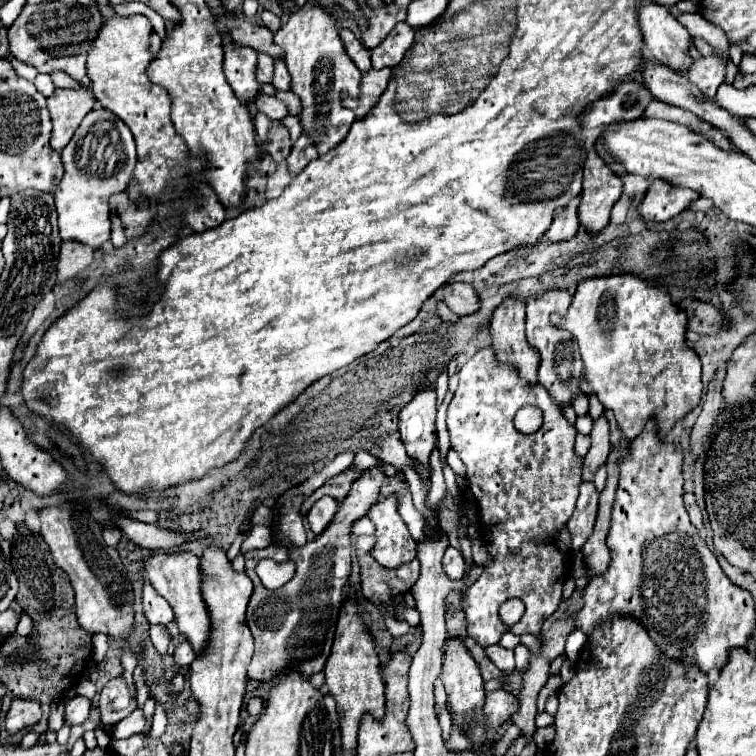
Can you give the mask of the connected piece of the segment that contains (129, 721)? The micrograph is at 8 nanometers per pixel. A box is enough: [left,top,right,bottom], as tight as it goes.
[110,710,150,738]

